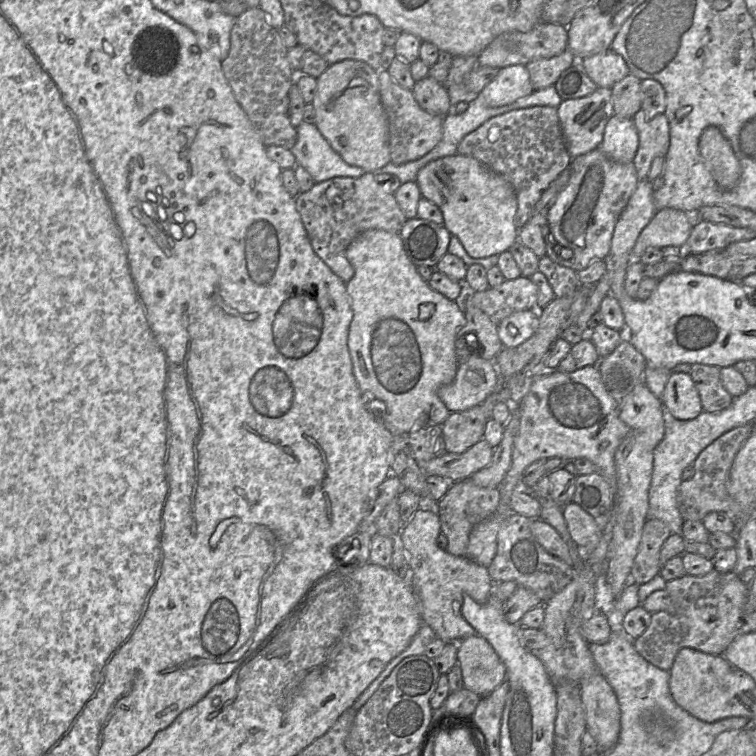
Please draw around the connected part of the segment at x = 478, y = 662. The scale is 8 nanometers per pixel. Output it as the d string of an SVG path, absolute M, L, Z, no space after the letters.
M476 634L457 643L464 688L485 697L506 680L504 663L484 637Z

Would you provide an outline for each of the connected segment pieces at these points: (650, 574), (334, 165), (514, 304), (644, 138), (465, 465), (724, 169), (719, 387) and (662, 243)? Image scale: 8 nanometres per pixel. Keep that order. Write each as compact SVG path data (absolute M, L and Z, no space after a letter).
M647 518L630 572L631 582L638 585L652 580L660 572L660 550L672 532L660 519Z
M303 121L296 130L297 141L291 151L296 164L305 168L316 183L333 177L360 177L367 173L361 167L346 163L315 124Z
M522 275L513 280L505 279L494 288L467 293L472 304L496 325L514 312L536 309L538 299L537 285L530 277Z
M643 108L633 116L638 131L639 145L633 163L639 180L648 178L651 163L656 157L665 157L670 145L670 127L664 113L648 117Z
M481 439L463 453L449 453L420 464L427 475L439 475L451 482L471 477L486 467L494 452L489 443Z
M717 126L703 130L699 150L717 185L723 190L734 188L741 176L741 166L730 142Z
M692 364L690 375L699 392L703 411L719 412L733 402L734 397L721 382L720 368L714 365Z
M676 208L656 211L647 226L640 233L632 249L632 261L639 260L649 247L684 247L693 228L693 218L687 212Z

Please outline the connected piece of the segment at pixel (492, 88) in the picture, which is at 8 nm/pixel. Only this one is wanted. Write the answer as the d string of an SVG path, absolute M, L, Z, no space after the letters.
M516 64L499 69L497 76L478 94L489 107L511 104L534 91L525 65Z

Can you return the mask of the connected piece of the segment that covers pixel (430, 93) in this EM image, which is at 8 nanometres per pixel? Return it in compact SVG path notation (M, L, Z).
M427 76L417 82L411 90L418 104L428 113L445 117L451 113L449 95L443 84Z

